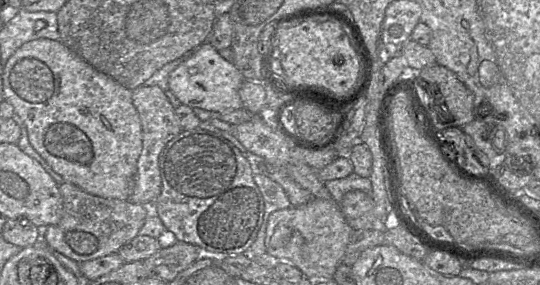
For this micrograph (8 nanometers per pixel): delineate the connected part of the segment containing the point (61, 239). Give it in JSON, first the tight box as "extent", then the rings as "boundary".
{"extent":[42,182,150,263],"boundary":[[[68,182],[59,185],[59,191],[62,196],[61,219],[57,224],[42,229],[42,239],[53,251],[59,252],[78,263],[118,253],[123,245],[139,235],[140,229],[149,216],[150,209],[147,205],[135,204],[130,200],[95,196]]]}

